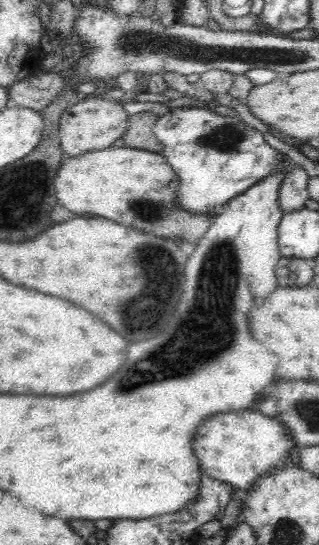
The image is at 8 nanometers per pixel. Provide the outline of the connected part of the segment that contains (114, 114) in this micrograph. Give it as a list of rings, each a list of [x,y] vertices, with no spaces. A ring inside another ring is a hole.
[[[97,95],[81,99],[77,104],[65,108],[61,114],[59,120],[60,150],[64,157],[70,158],[95,150],[109,149],[118,138],[123,138],[129,117],[130,115],[118,101],[101,100]]]

